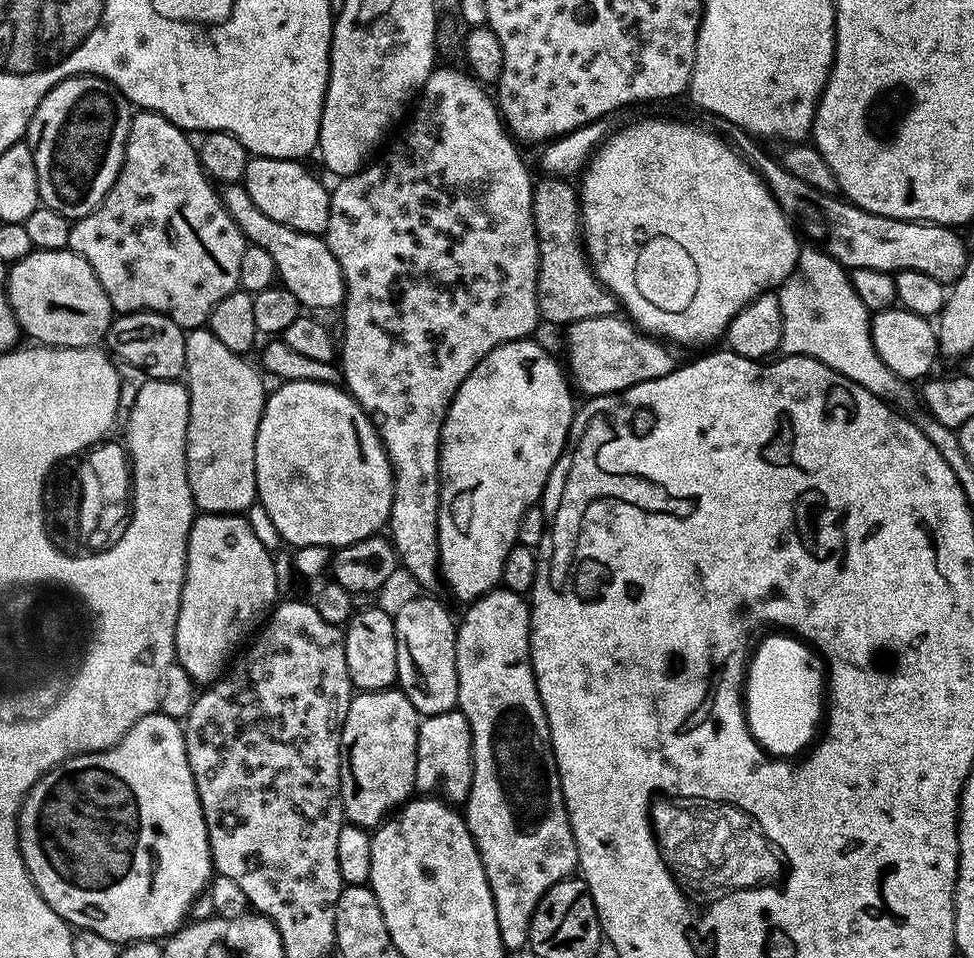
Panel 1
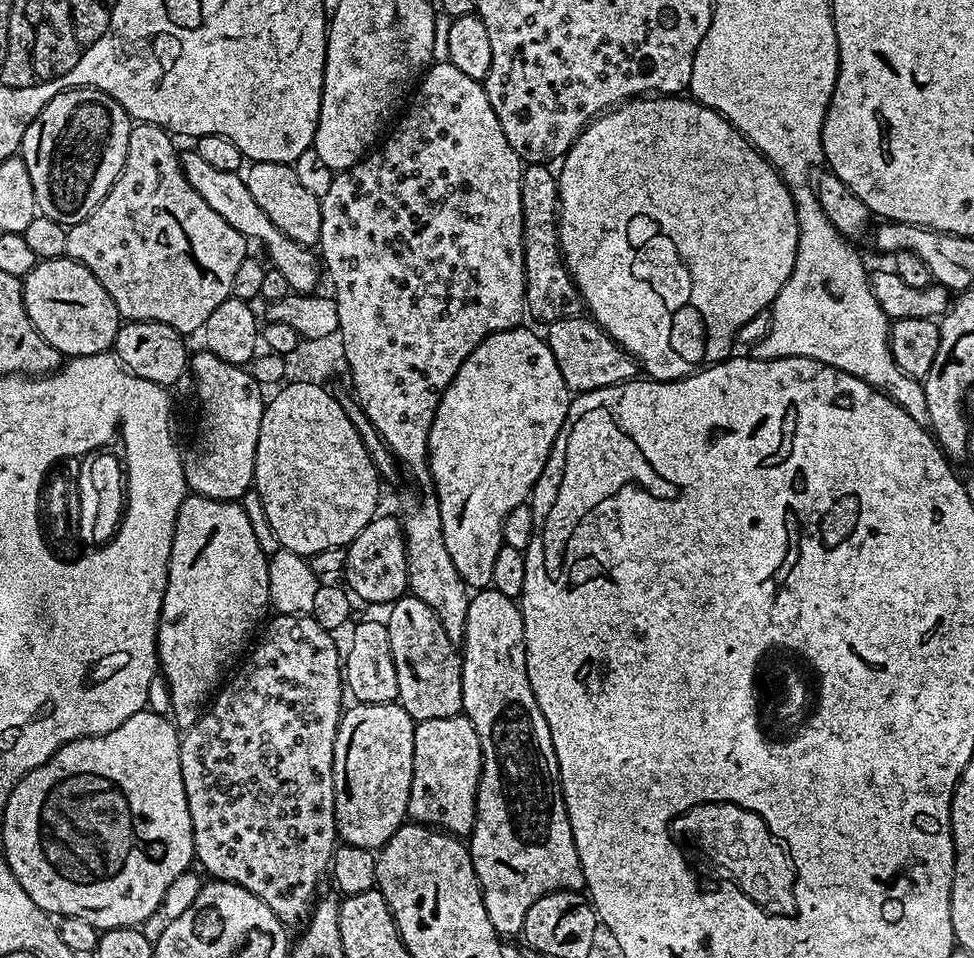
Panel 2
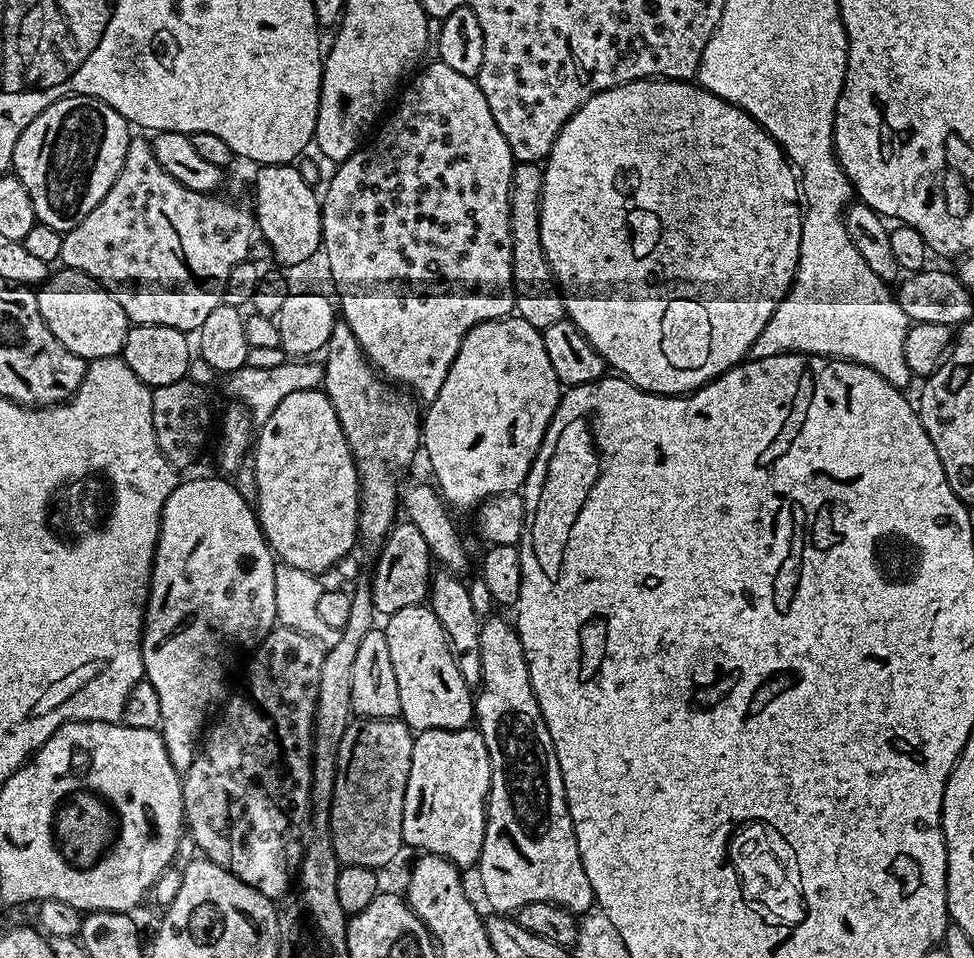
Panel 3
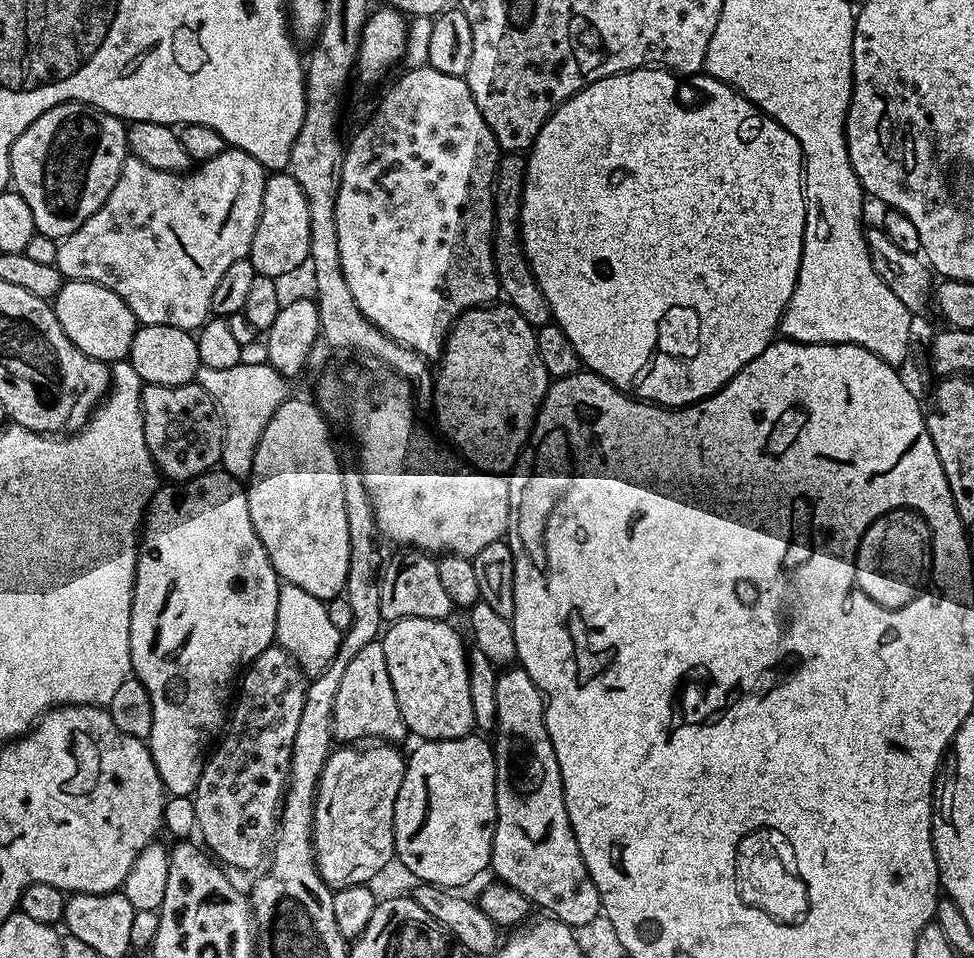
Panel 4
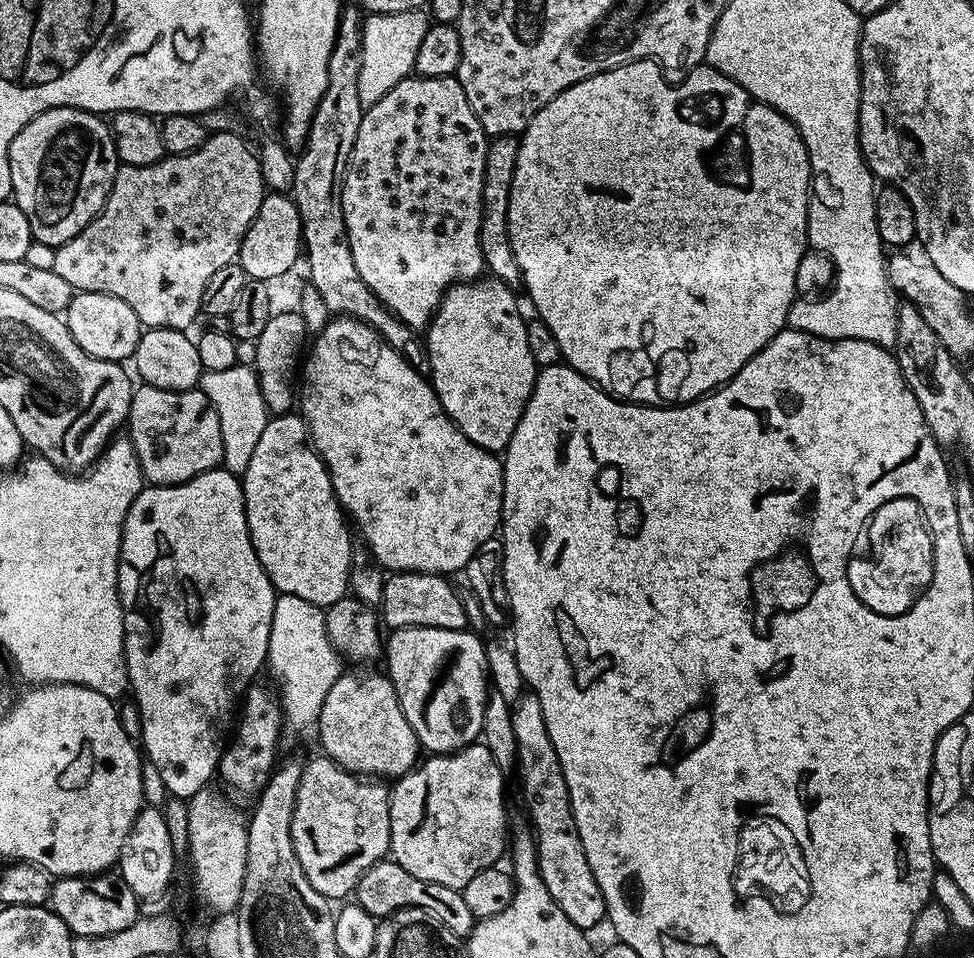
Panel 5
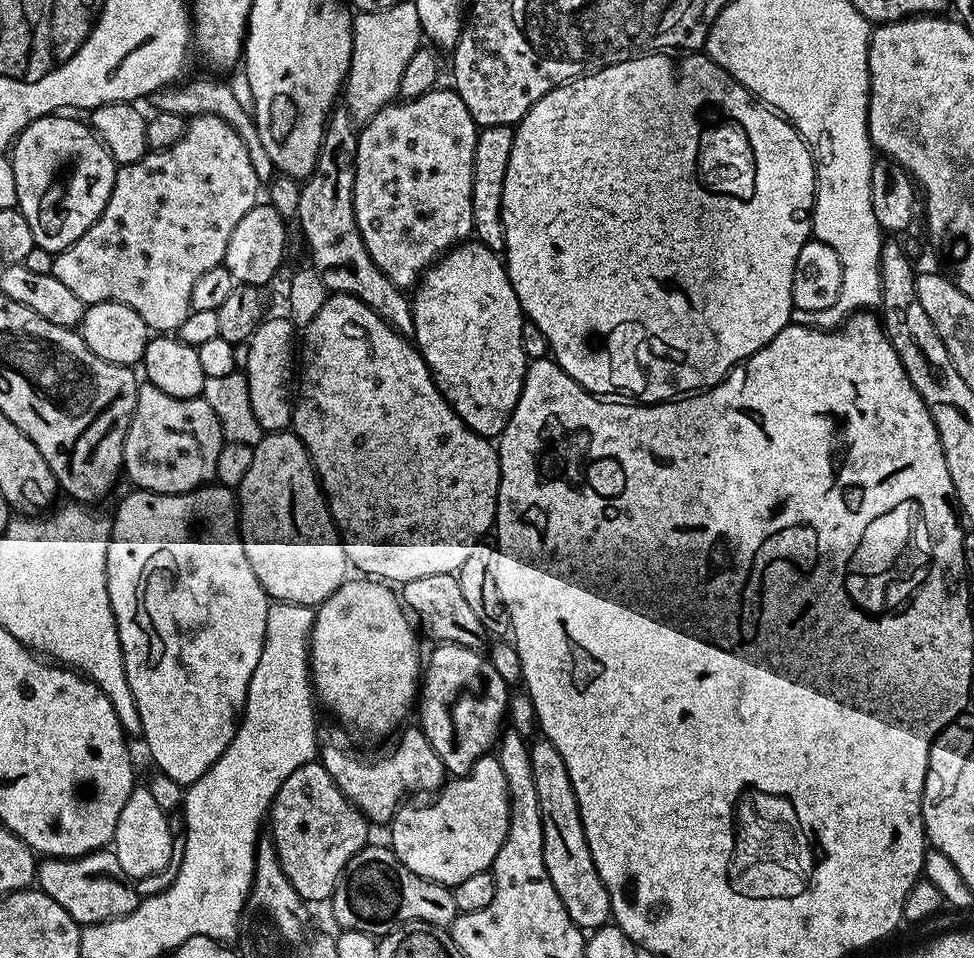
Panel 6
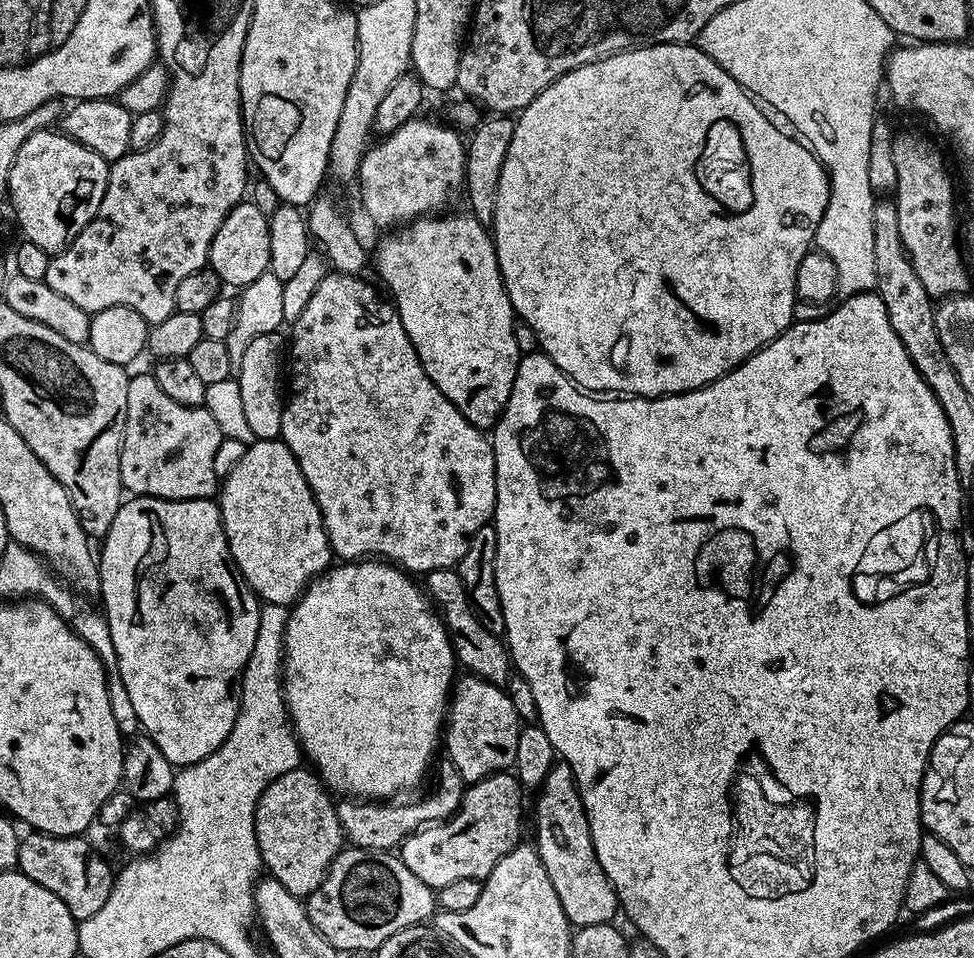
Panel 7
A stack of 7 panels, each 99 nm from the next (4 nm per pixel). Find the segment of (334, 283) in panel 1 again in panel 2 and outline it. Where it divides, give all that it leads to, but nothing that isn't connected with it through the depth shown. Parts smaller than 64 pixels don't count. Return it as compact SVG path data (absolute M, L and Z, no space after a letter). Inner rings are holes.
M188 150L188 153L185 151L181 155L180 165L184 177L188 179L190 186L194 186L194 190L198 190L202 202L206 202L210 210L222 214L222 218L226 218L226 222L230 222L230 226L234 226L238 234L252 242L257 240L264 247L265 254L272 259L271 267L277 268L286 278L293 293L312 294L317 291L316 283L319 282L320 276L322 280L322 264L317 253L307 244L299 244L286 238L286 234L282 234L282 230L278 230L278 226L274 226L274 222L266 218L266 210L262 210L262 206L254 202L254 194L250 194L240 172L217 170L215 166L208 165L194 150Z

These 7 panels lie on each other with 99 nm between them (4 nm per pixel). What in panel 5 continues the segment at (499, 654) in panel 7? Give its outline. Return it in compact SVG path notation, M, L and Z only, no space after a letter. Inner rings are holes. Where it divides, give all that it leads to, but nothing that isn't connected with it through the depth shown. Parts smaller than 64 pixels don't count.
M394 572L384 581L384 593L378 605L379 615L389 624L389 629L441 628L442 630L464 630L469 627L468 612L460 596L447 584L443 575L435 572Z

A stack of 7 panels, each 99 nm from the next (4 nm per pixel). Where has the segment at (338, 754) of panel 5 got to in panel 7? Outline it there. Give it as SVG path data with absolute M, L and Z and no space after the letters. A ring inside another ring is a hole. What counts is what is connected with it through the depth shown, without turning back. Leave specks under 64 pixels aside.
M444 758L439 764L440 773L436 776L436 785L425 800L416 800L413 804L396 804L400 802L361 802L356 798L341 799L342 802L336 804L336 813L344 831L345 841L353 848L387 852L399 849L406 837L419 832L429 822L447 820L460 807L460 799L464 796L466 785L452 760Z

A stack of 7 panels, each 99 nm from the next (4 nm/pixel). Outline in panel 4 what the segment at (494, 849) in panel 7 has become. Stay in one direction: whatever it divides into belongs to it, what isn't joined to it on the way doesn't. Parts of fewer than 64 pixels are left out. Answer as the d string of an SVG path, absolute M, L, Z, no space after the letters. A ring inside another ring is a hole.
M469 734L462 738L450 738L449 740L425 740L417 743L417 748L407 753L404 765L404 777L402 778L402 790L398 790L398 798L394 802L394 846L396 847L395 859L412 876L417 876L417 881L432 884L435 888L447 888L460 890L463 884L471 882L475 876L480 876L489 871L492 862L492 839L496 829L496 753L493 745L484 740L480 734Z

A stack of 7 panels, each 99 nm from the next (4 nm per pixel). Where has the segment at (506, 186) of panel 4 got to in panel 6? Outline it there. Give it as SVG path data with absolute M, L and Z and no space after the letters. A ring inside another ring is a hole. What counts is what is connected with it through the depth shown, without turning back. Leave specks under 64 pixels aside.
M513 125L480 128L474 146L472 167L472 236L475 243L498 254L506 246L506 230L502 226L502 186L506 186L506 166L510 166L510 150L514 150Z

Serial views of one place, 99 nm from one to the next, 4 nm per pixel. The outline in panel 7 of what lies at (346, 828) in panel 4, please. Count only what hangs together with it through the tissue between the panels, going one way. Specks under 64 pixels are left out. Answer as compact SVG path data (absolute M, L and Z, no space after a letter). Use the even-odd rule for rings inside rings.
M304 766L274 778L258 798L254 830L263 867L271 879L282 882L295 896L307 898L318 892L328 867L345 847L344 831L331 798L319 775Z

